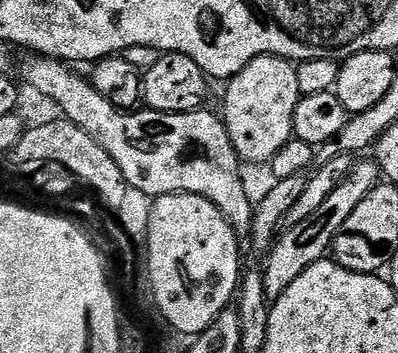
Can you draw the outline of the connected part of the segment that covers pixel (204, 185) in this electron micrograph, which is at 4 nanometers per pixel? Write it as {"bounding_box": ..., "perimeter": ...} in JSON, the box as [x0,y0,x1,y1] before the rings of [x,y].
{"bounding_box":[24,58,254,238],"perimeter":[[[28,58],[24,64],[24,80],[40,96],[53,100],[61,108],[63,119],[74,122],[82,130],[118,162],[118,170],[126,178],[129,189],[133,193],[141,192],[147,198],[158,196],[175,196],[177,192],[187,192],[190,196],[201,196],[210,201],[226,218],[237,237],[248,238],[252,234],[252,213],[254,203],[246,196],[241,178],[239,178],[242,163],[230,142],[230,134],[224,126],[223,119],[209,110],[197,109],[195,112],[158,112],[145,108],[137,110],[121,109],[114,106],[94,90],[92,84],[76,72],[71,72],[67,63],[51,58]]]}

